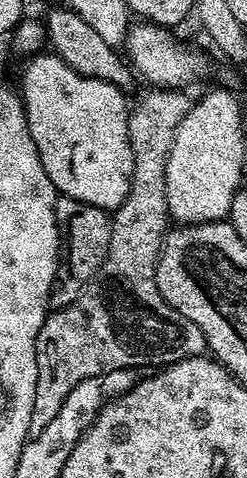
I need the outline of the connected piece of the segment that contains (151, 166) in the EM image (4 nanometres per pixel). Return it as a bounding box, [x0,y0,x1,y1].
[30,88,208,435]

